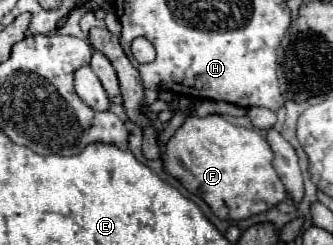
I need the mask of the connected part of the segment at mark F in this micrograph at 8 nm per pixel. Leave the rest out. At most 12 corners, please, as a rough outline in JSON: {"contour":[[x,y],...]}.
{"contour":[[189,115],[163,169],[219,219],[285,199],[246,115]]}

